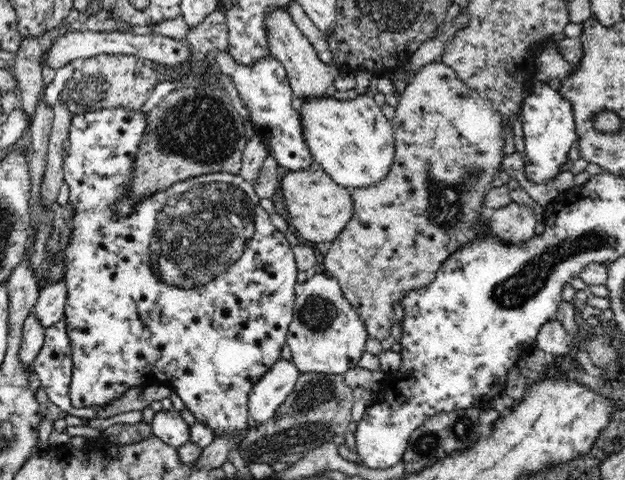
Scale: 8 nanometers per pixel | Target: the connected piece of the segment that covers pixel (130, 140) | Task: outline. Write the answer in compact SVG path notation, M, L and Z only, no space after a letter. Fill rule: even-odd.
M116 106L116 108L106 108L102 110L94 110L93 112L84 112L77 113L71 119L71 124L69 127L68 140L70 141L70 145L67 147L67 155L63 158L62 168L64 173L64 181L69 186L69 198L68 205L72 207L72 230L70 230L70 238L68 238L68 244L64 246L64 248L60 248L58 250L57 256L53 259L55 264L59 264L59 266L64 266L64 276L66 279L67 286L67 301L65 306L65 311L63 317L65 318L67 327L69 328L69 337L71 340L71 349L72 349L72 362L73 369L71 374L71 387L69 390L69 397L72 401L72 406L76 408L86 408L88 406L98 406L101 409L102 406L106 406L110 400L114 400L114 398L118 398L118 396L122 396L128 389L131 387L137 387L138 385L164 385L168 387L172 387L172 389L177 393L177 395L184 402L187 410L189 410L196 418L198 423L202 423L212 431L214 431L215 437L230 437L232 441L234 441L235 446L238 446L247 435L247 432L252 428L252 421L249 416L249 408L248 408L248 399L249 394L251 393L252 387L266 374L271 366L275 364L277 360L282 359L282 348L284 348L284 344L287 343L287 332L290 326L290 323L293 319L293 306L295 305L295 290L296 290L296 278L298 278L298 267L295 262L295 257L293 254L293 250L291 249L290 243L286 238L284 233L280 233L274 224L271 223L270 216L264 211L264 208L260 205L260 197L257 195L254 186L250 184L246 179L243 179L239 174L233 175L230 173L212 173L212 174L203 174L197 177L192 177L180 182L176 182L176 184L172 184L172 186L168 186L166 190L160 190L160 192L156 192L156 194L150 194L150 196L146 196L146 198L142 198L142 200L138 200L136 204L134 204L134 208L132 208L132 212L130 214L118 214L115 211L115 202L118 199L121 199L124 195L129 193L129 186L133 181L133 172L135 171L135 160L137 159L137 150L139 149L139 144L142 138L142 135L146 132L146 128L148 128L148 120L150 120L150 112L144 114L140 112L140 108L138 110L128 110L123 106ZM184 250L194 250L194 256L188 256L188 254L184 254Z

